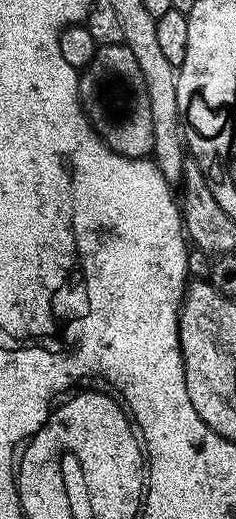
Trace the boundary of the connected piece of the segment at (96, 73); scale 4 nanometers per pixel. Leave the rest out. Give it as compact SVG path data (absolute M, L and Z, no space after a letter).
M123 43L119 45L103 45L94 52L89 66L80 70L79 80L77 82L77 96L81 98L81 108L85 117L89 121L89 126L97 132L101 142L111 151L115 151L124 157L144 157L148 158L153 151L153 124L151 123L151 101L147 99L147 83L143 83L143 71L139 67L139 59L131 55L131 51Z

